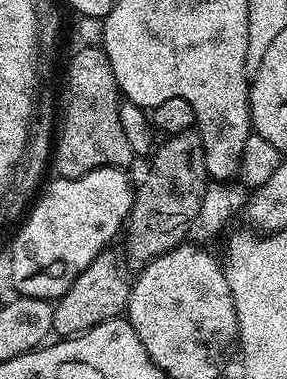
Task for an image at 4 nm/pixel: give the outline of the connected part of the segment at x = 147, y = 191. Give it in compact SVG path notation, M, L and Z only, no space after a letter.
M196 128L178 133L168 134L165 142L158 144L151 154L149 174L136 186L133 194L133 209L129 213L127 232L125 237L124 256L128 264L140 267L153 261L159 255L171 251L176 245L182 244L189 236L189 228L193 226L197 216L200 215L200 205L205 203L205 190L210 184L211 178L205 162L205 148L203 139Z

